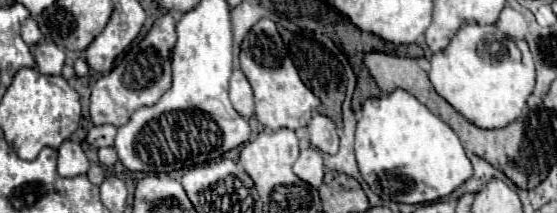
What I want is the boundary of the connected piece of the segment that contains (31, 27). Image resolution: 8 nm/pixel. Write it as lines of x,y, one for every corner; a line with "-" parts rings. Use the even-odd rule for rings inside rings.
26,18
22,22
22,40
28,46
34,46
40,40
40,30
38,30
38,24
36,24
34,18

